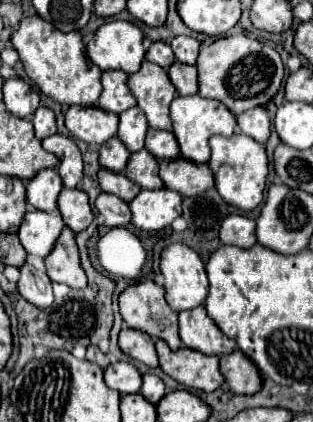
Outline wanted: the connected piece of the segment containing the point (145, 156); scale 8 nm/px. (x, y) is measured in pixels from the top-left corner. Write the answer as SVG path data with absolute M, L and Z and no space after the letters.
M140 150L132 154L124 174L132 178L132 182L148 190L158 190L164 186L164 182L158 176L158 160L148 150Z

